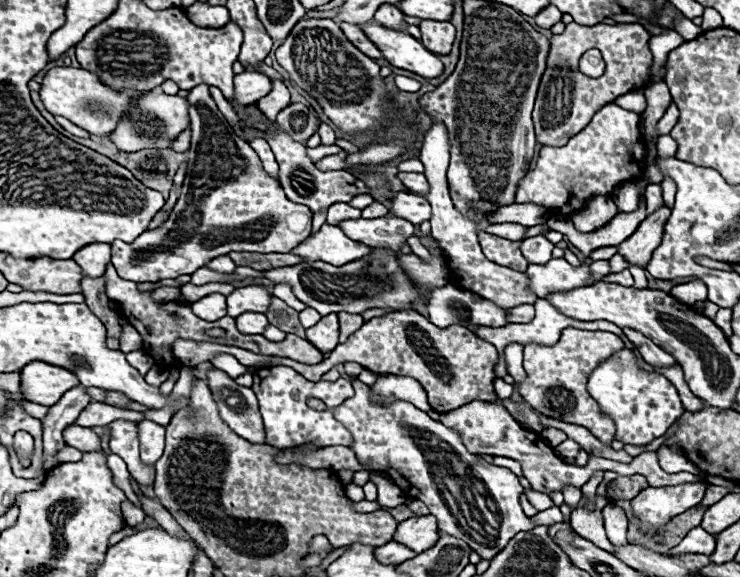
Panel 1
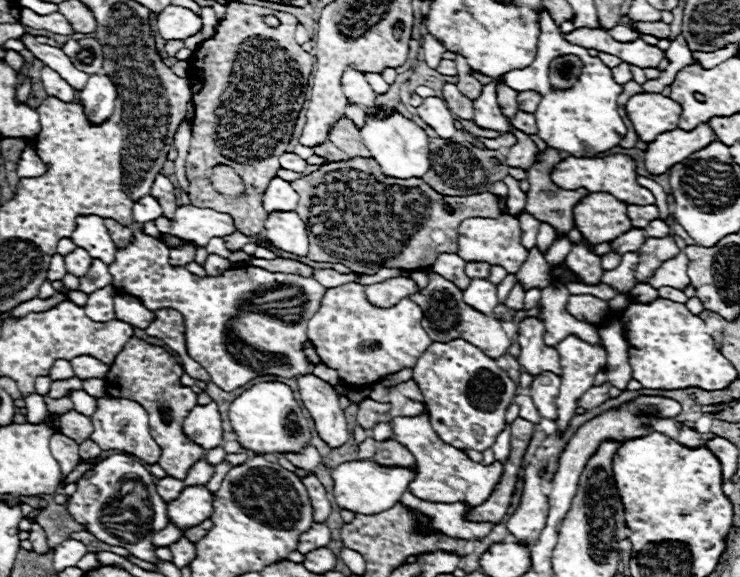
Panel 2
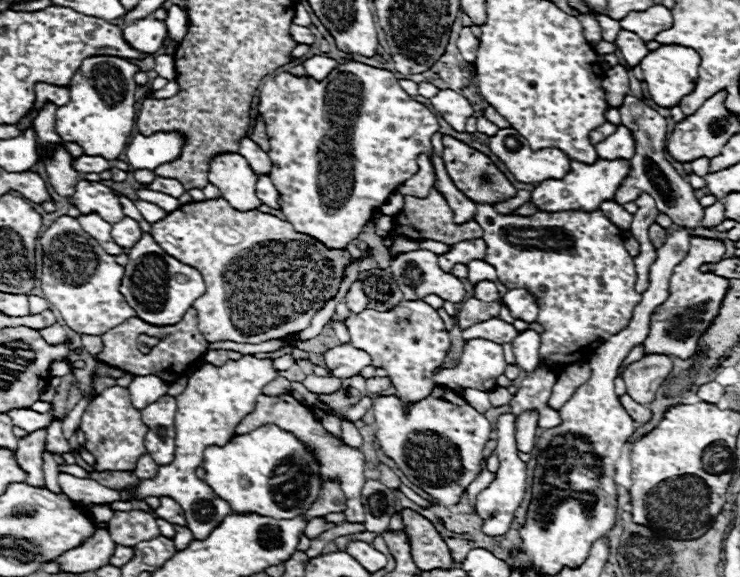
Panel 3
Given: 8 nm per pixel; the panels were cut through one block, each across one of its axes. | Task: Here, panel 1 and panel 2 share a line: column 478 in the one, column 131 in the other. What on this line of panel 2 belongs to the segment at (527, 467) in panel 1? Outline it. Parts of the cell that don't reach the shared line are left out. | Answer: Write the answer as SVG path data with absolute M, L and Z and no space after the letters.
M102 396L98 398L98 410L90 418L94 424L94 432L90 434L90 440L96 442L102 450L120 450L120 452L128 452L140 458L144 464L158 464L160 448L154 442L154 438L150 436L148 413L138 402Z

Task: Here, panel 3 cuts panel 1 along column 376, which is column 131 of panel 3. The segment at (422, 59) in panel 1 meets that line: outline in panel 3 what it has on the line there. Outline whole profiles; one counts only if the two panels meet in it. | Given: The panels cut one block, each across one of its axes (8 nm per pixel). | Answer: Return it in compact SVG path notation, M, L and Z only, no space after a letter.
M152 16L144 20L136 20L122 30L124 40L142 54L154 54L166 40L166 26L162 20L154 20Z

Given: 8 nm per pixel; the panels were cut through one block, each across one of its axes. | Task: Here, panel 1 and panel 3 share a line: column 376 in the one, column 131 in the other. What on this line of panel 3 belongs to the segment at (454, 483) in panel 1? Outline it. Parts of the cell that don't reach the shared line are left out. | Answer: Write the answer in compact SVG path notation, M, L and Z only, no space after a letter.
M112 386L102 390L82 414L80 430L86 436L86 450L96 458L94 468L98 472L132 472L136 462L142 454L146 454L144 438L146 438L146 424L142 422L140 410L136 410L130 402L128 388Z

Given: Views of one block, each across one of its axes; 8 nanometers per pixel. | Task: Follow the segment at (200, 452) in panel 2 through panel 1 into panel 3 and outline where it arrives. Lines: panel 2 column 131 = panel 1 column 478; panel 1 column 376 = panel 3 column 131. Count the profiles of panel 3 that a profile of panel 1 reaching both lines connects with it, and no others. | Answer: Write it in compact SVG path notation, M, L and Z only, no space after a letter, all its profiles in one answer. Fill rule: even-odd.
M190 308L186 312L186 316L172 326L152 326L140 318L130 318L124 324L112 328L106 332L106 336L102 336L104 348L98 354L98 360L104 364L110 364L114 368L120 368L124 372L136 374L136 376L146 376L146 374L154 374L158 378L162 378L164 382L174 382L178 380L192 362L196 362L206 350L208 350L208 340L204 338L204 334L198 330L198 314L194 308ZM140 334L148 334L148 336L156 336L160 338L160 344L154 346L148 354L142 354L138 350L138 336Z

